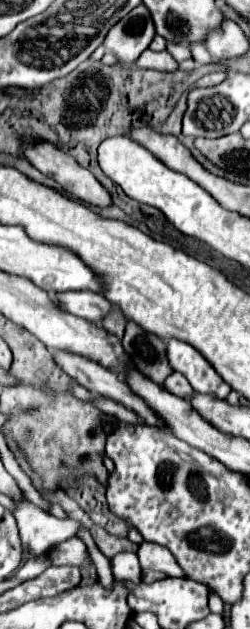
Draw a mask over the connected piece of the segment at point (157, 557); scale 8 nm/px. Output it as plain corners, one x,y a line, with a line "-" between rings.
142,541
140,549
138,549
138,557
140,557
142,569
160,571
160,573
164,573
168,577
184,577
182,569
176,565
172,553
162,545

